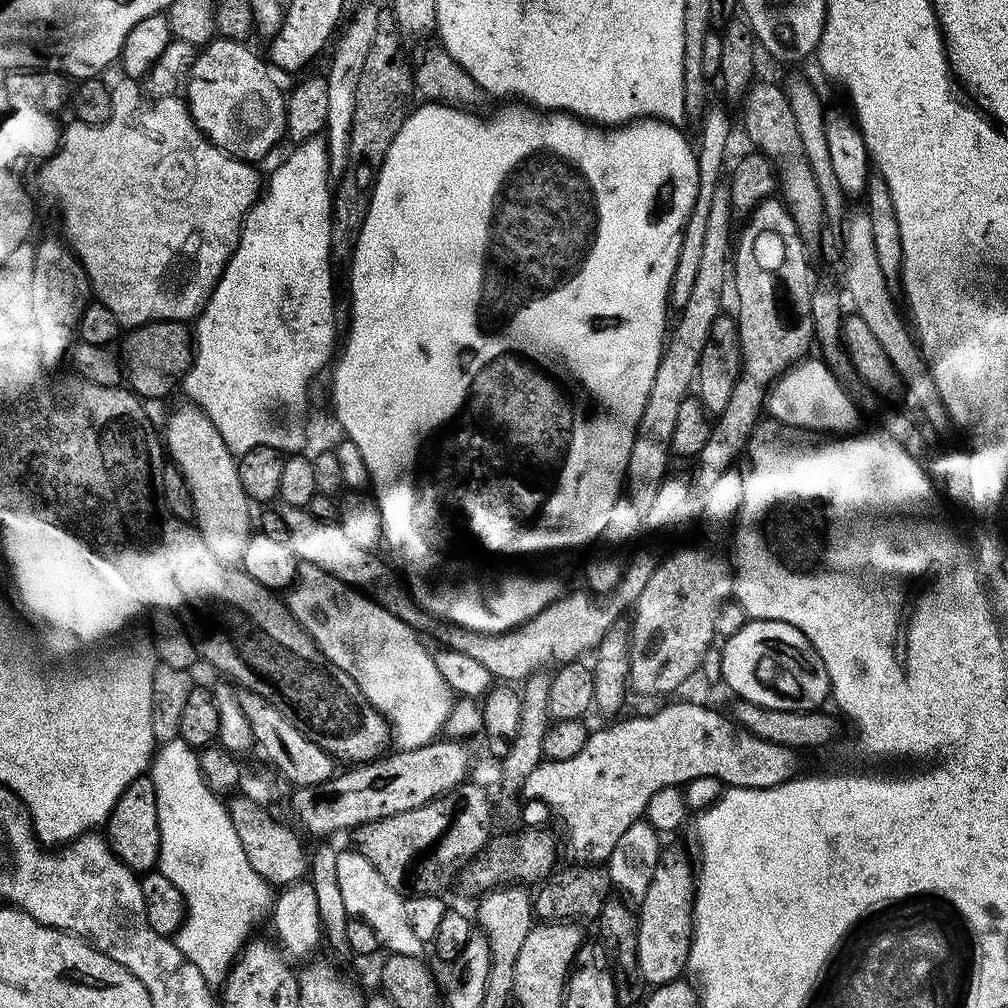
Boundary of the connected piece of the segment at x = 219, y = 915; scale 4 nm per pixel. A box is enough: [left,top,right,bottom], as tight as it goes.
[150,738,274,985]

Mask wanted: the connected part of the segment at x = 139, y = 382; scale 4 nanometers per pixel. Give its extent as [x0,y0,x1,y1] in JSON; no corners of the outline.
[123,321,195,399]

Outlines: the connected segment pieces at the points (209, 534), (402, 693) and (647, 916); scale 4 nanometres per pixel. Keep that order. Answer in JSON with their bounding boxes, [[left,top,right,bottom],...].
[[162,402,254,565],[286,563,456,750],[638,851,696,986]]

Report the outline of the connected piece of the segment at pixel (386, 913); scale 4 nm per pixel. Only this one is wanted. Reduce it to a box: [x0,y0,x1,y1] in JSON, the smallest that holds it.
[337,851,426,957]

